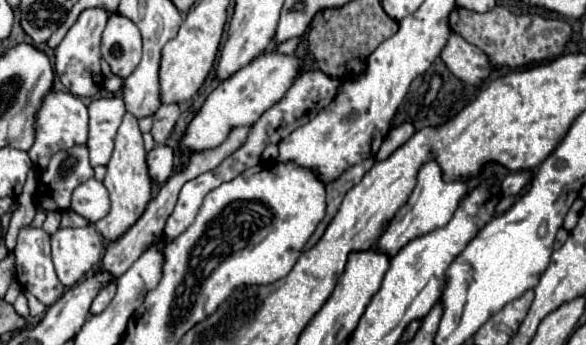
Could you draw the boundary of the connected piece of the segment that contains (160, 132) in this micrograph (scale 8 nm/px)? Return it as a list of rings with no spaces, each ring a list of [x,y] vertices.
[[[175,103],[171,105],[161,105],[155,113],[155,121],[153,121],[153,129],[151,129],[151,135],[155,139],[157,145],[163,145],[167,141],[167,137],[171,135],[177,119],[179,119],[179,107]]]

